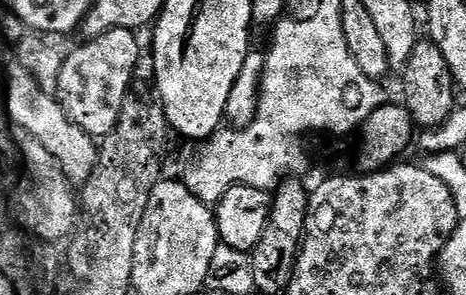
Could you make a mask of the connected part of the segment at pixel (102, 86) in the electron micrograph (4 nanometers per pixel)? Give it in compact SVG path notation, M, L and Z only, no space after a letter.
M115 29L85 40L64 58L58 100L78 127L91 137L103 139L114 131L122 115L122 103L126 103L128 90L137 76L136 64L140 61L140 41L130 29Z

